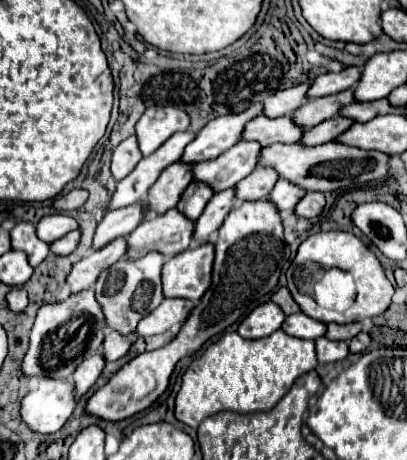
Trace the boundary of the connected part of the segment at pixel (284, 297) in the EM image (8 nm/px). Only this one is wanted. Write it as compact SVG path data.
M281 287L281 289L277 289L275 293L273 293L273 297L271 297L281 309L283 309L283 313L285 315L291 315L291 313L295 313L295 311L299 311L299 305L293 301L293 297L291 297L291 293L289 293L289 289L287 287Z

